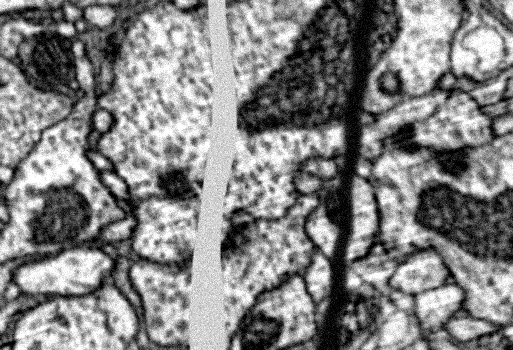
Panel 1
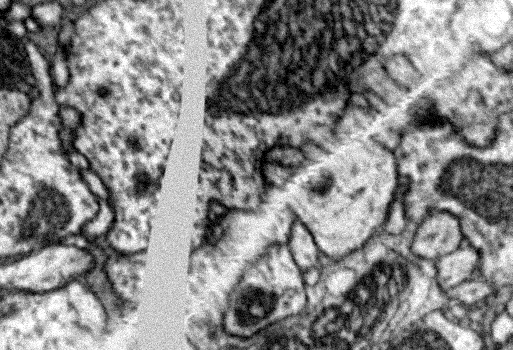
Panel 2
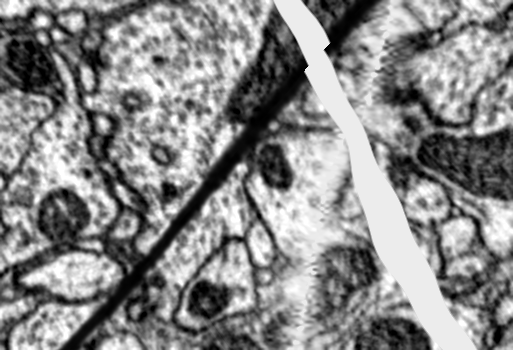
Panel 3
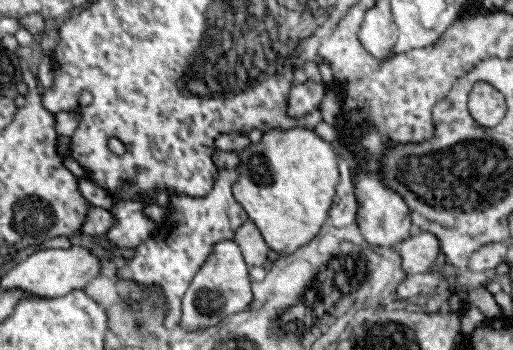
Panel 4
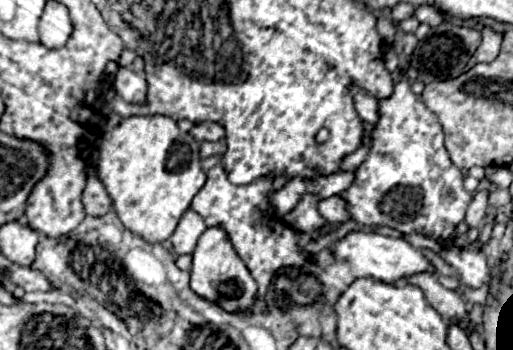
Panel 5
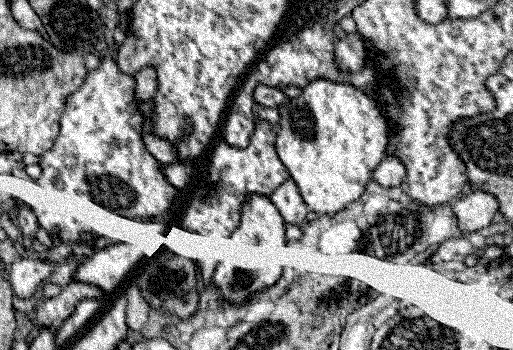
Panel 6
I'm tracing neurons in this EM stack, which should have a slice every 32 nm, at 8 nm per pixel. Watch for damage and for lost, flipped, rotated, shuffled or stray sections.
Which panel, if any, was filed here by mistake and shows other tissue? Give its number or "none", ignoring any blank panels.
none

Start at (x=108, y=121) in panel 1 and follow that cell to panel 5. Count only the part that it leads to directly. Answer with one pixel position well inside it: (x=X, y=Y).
(x=367, y=108)

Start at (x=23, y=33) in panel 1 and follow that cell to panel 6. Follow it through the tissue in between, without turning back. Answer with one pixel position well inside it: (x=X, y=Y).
(x=27, y=18)

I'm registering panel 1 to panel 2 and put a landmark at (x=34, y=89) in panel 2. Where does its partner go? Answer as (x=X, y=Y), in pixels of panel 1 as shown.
(x=78, y=91)

